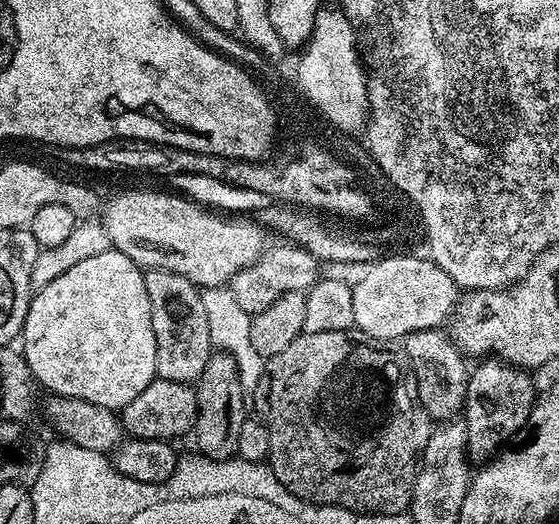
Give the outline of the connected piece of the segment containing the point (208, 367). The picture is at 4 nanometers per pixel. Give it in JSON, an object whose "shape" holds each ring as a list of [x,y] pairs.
{"shape":[[[223,352],[213,353],[196,379],[194,389],[196,389],[196,423],[192,426],[192,434],[196,437],[195,449],[207,458],[219,462],[233,457],[236,454],[236,437],[242,421],[241,415],[236,415],[242,410],[242,387],[240,373],[232,357]]]}

